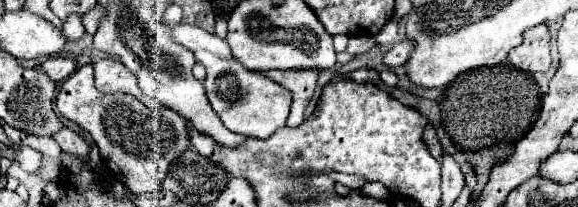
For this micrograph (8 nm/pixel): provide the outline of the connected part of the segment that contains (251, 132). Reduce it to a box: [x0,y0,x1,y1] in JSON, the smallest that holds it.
[166,22,292,138]

